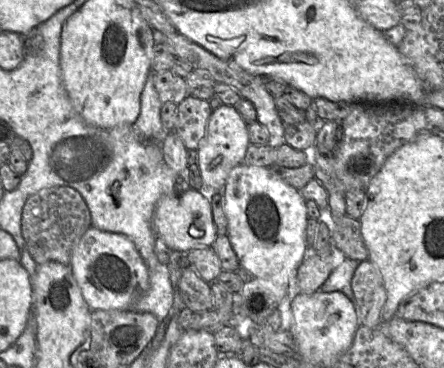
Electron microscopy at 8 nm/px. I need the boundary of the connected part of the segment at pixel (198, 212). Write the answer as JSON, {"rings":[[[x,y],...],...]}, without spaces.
{"rings":[[[189,189],[178,196],[162,196],[155,206],[152,226],[155,236],[168,249],[182,253],[210,247],[217,237],[210,202],[196,189]]]}

